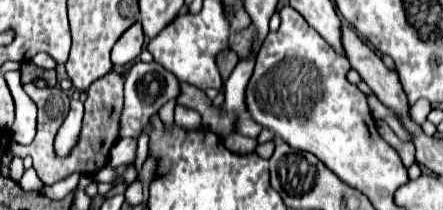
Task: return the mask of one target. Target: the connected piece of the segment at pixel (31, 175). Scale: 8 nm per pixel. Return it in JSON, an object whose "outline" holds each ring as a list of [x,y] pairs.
{"outline":[[[33,167],[25,171],[25,175],[17,181],[17,185],[19,185],[23,191],[41,191],[41,189],[43,189],[43,183],[41,183],[41,179],[37,177],[37,173],[35,173]]]}

